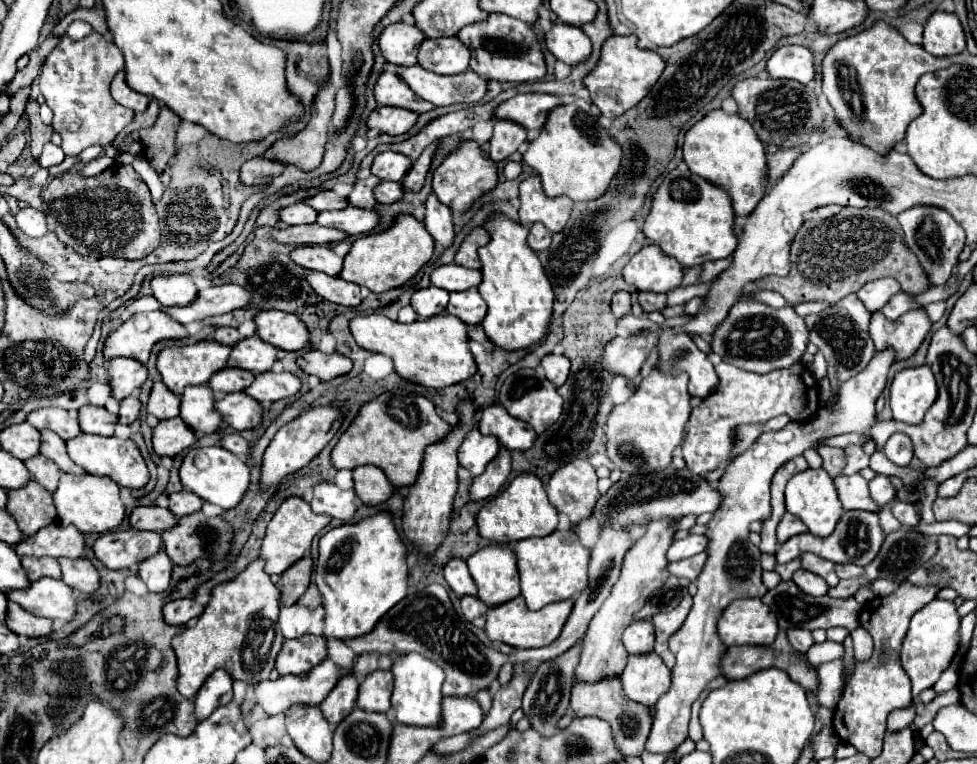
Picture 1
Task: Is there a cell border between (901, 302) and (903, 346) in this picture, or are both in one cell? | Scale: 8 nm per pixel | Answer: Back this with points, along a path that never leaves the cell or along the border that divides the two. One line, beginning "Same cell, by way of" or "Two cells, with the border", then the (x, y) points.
Two cells, with the border (880, 311), (886, 318), (888, 318), (888, 320), (894, 321), (900, 318), (900, 316), (903, 316), (904, 314), (910, 312), (910, 310), (924, 309)

